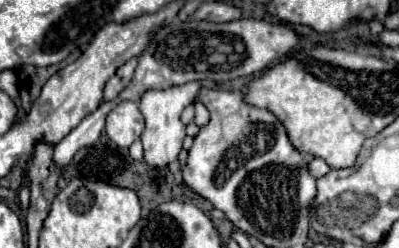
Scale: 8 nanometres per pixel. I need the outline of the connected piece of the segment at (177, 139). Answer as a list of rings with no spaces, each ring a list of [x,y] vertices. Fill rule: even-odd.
[[[184,83],[178,87],[168,87],[162,91],[146,91],[138,103],[144,119],[146,119],[146,127],[142,133],[142,143],[144,143],[144,161],[152,167],[164,167],[168,163],[172,163],[178,153],[182,151],[182,141],[186,137],[186,127],[180,121],[180,113],[186,105],[190,105],[196,95],[198,95],[200,83]]]

